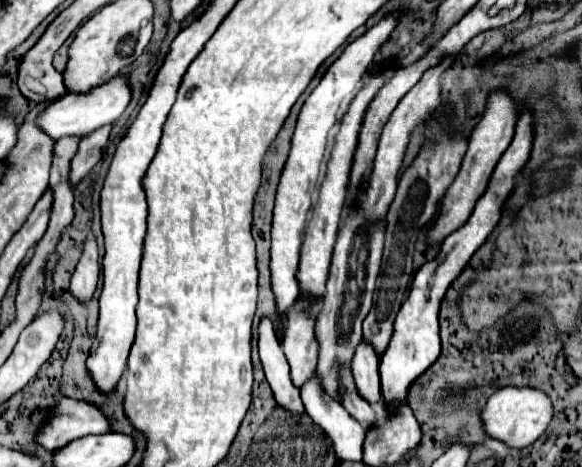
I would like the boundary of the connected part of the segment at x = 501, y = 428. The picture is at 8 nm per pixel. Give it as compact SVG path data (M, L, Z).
M515 386L499 388L497 392L493 392L493 396L487 400L481 412L485 434L517 450L531 446L545 432L551 418L553 418L553 406L545 392L535 388L515 388Z

